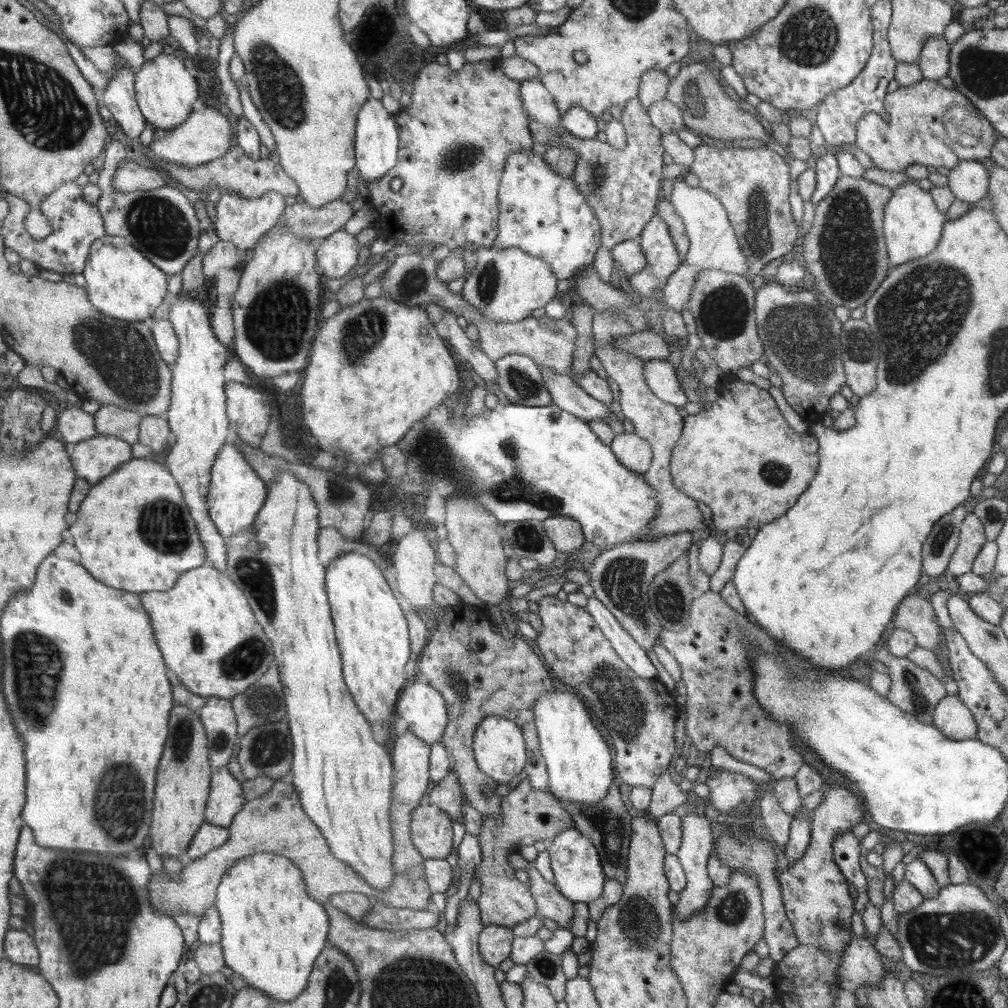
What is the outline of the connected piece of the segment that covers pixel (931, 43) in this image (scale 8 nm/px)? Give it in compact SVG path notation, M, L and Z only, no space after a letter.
M942 37L926 40L917 64L924 79L937 82L948 75L950 49L950 44Z

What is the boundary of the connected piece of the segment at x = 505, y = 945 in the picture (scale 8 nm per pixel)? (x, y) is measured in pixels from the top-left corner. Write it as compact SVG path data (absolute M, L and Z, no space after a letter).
M488 925L482 927L478 937L478 946L482 961L495 970L510 957L515 936L512 927Z

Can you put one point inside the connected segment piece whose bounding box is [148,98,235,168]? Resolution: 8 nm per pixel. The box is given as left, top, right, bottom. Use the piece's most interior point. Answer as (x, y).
(205, 135)

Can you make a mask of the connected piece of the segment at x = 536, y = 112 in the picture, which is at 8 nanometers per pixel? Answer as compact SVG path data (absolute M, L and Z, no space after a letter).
M538 79L520 81L520 98L530 119L548 128L561 125L557 102L550 91Z

